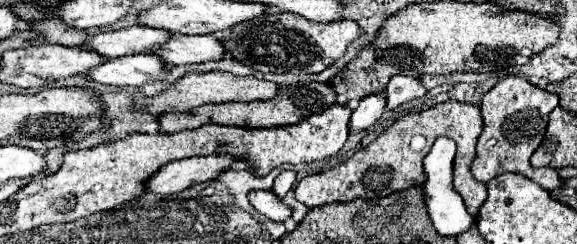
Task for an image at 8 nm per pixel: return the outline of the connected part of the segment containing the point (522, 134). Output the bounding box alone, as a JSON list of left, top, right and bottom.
[471,76,561,190]

